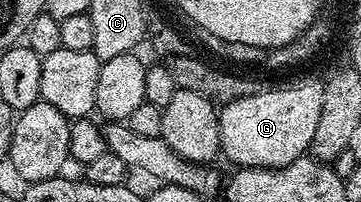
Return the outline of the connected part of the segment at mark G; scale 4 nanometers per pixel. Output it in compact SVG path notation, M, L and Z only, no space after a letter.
M293 84L290 88L269 88L266 92L254 90L250 96L233 100L220 109L219 138L223 156L237 168L282 168L302 159L312 149L315 125L323 111L323 87L318 84Z

